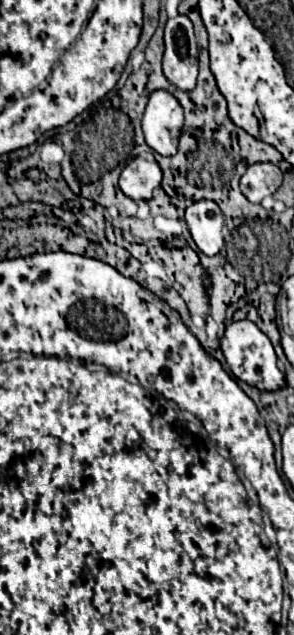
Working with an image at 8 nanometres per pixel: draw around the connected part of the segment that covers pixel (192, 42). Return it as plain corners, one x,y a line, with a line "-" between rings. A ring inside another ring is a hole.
188,16
168,18
164,28
164,76
182,90
190,90
198,76
198,48

